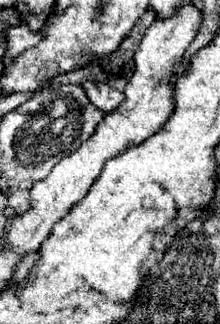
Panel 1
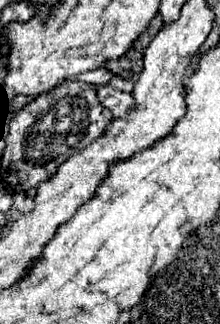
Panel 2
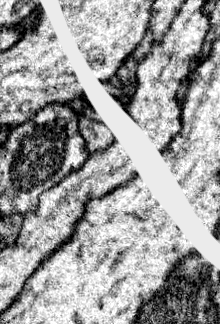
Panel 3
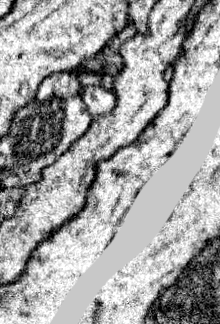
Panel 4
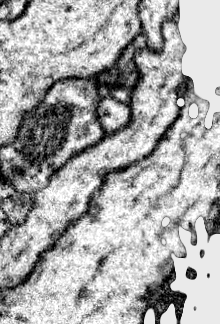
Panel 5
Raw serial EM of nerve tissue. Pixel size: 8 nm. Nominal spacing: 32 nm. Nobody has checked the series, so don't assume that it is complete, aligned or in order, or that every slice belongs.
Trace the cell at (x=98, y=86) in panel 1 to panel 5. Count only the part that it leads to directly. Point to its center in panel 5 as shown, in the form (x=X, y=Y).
(x=113, y=115)

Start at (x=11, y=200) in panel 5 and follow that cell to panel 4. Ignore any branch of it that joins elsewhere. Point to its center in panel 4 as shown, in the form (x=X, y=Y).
(x=7, y=200)

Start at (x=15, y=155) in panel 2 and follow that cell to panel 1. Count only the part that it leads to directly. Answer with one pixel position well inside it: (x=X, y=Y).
(x=31, y=140)

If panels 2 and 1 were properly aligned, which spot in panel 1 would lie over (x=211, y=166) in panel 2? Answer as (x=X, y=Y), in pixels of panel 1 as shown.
(x=204, y=163)

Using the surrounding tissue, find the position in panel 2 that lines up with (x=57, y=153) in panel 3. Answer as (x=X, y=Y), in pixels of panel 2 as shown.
(x=77, y=125)

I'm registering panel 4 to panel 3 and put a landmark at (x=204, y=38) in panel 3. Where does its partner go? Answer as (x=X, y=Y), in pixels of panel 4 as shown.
(x=186, y=17)

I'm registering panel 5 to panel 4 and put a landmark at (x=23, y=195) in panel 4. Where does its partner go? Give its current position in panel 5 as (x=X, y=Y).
(x=32, y=202)

